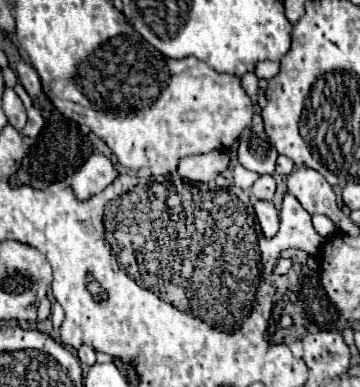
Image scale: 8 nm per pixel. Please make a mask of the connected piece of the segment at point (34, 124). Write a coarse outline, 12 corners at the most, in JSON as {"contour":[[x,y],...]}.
{"contour":[[36,107],[28,109],[28,123],[20,133],[36,137],[44,119]]}

